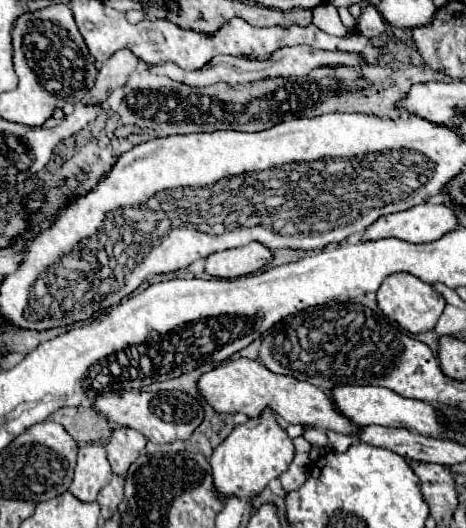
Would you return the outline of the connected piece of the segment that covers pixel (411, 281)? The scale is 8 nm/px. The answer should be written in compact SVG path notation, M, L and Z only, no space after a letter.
M397 272L397 274L391 274L385 278L381 288L377 290L377 304L387 318L395 320L403 330L407 330L411 334L433 330L445 308L443 296L439 292L435 292L435 288L431 284L427 284L407 272Z

